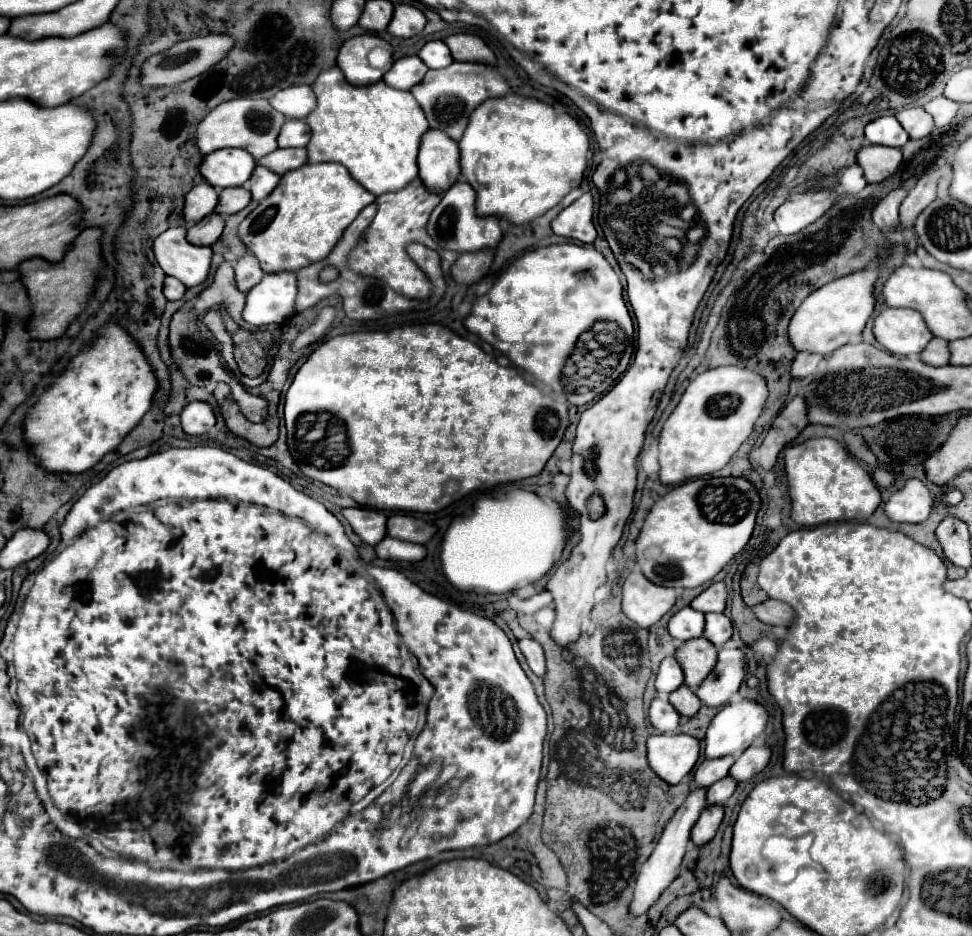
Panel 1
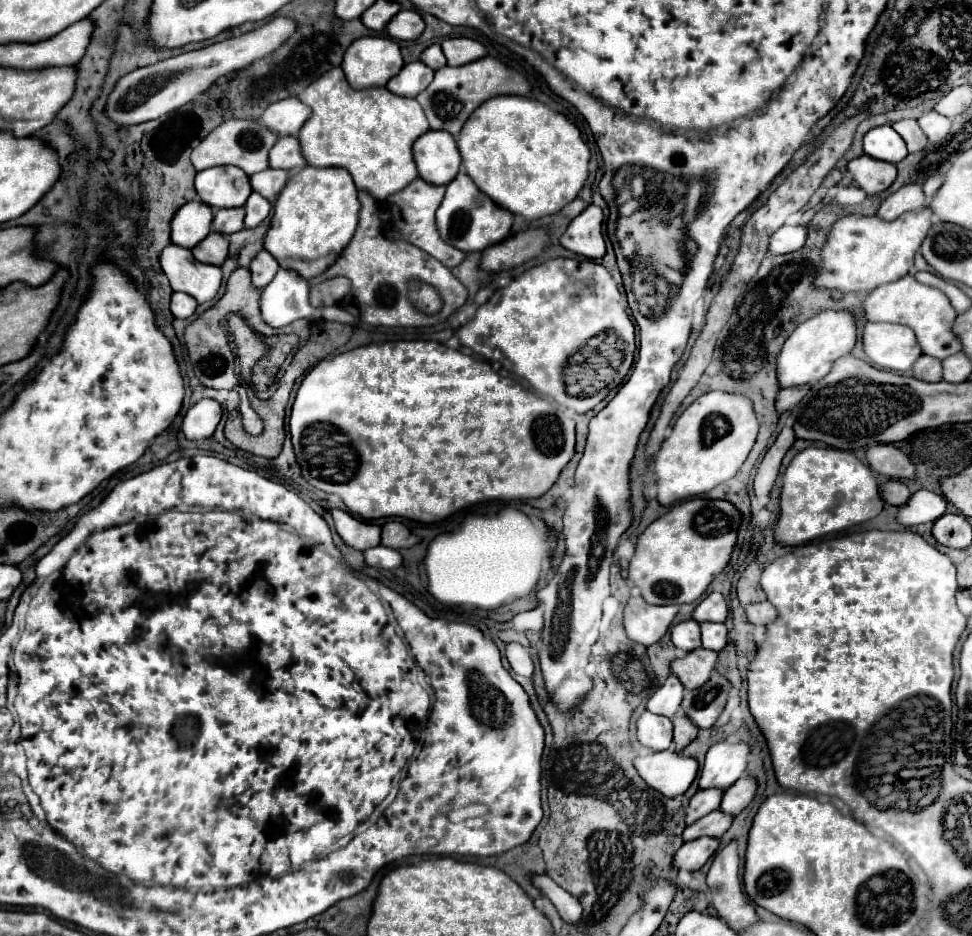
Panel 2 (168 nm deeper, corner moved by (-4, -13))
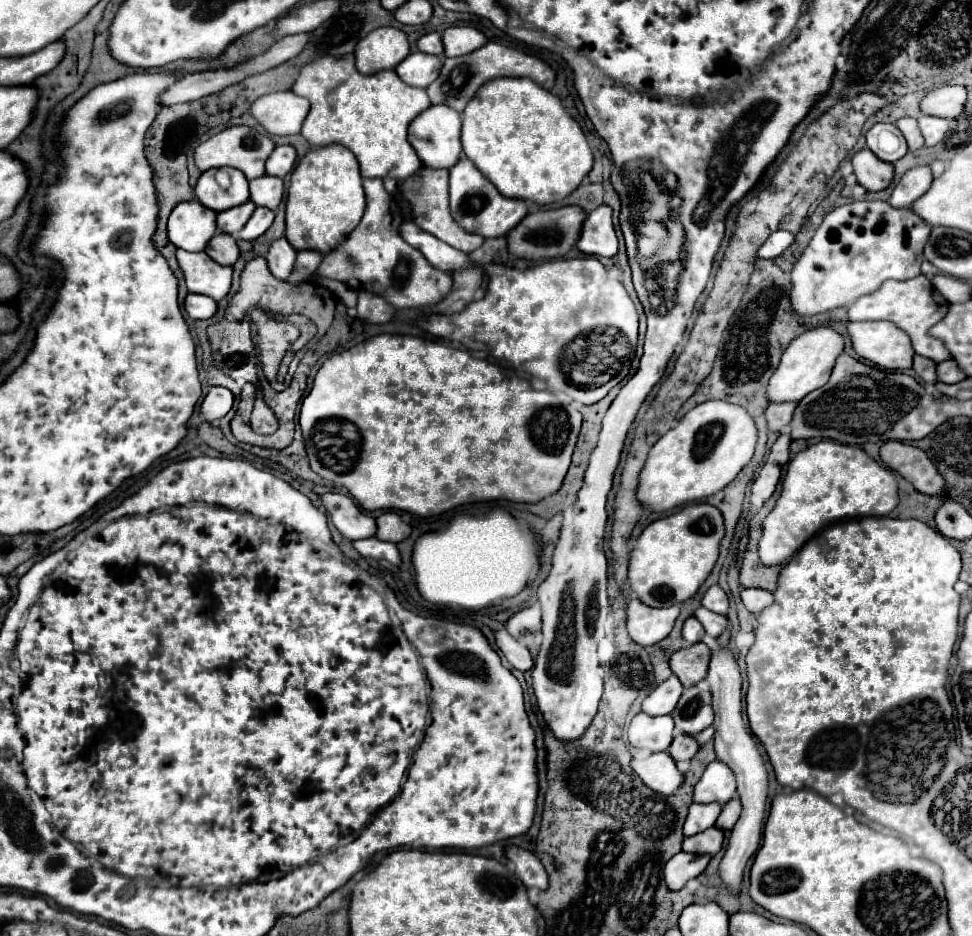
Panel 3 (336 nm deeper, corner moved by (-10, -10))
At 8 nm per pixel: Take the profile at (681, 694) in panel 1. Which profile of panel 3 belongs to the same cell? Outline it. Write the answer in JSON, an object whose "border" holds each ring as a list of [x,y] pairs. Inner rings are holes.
{"border":[[[677,735],[677,737],[673,739],[673,743],[669,745],[667,753],[679,763],[679,761],[689,761],[689,759],[697,753],[697,749],[699,749],[699,745],[697,745],[697,741],[695,741],[693,737]]]}

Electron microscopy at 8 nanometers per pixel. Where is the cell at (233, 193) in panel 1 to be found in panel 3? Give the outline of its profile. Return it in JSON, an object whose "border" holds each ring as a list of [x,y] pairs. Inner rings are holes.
{"border":[[[247,201],[243,205],[237,205],[233,209],[227,209],[227,211],[221,211],[217,215],[217,231],[219,233],[237,233],[243,229],[243,225],[249,221],[249,217],[253,215],[255,211],[255,203],[253,201]]]}

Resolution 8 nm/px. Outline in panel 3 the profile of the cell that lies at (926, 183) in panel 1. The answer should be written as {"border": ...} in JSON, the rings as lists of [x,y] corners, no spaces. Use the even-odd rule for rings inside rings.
{"border":[[[853,201],[835,207],[825,215],[823,223],[817,227],[809,245],[797,259],[793,267],[793,289],[789,295],[793,313],[797,315],[819,315],[837,307],[849,307],[859,297],[877,291],[887,279],[907,281],[917,277],[923,261],[923,247],[929,239],[931,227],[913,211],[891,207],[887,201]]]}

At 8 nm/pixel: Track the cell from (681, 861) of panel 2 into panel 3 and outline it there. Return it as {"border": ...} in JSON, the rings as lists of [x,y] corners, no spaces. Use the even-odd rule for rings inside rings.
{"border":[[[677,853],[665,865],[665,883],[669,891],[679,891],[685,887],[689,879],[699,877],[709,863],[709,855],[693,855],[693,853]]]}

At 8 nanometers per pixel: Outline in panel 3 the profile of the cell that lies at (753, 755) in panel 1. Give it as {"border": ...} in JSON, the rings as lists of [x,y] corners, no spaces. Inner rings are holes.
{"border":[[[737,799],[729,801],[727,807],[723,807],[723,811],[721,811],[721,815],[719,815],[715,827],[719,827],[721,831],[729,831],[729,829],[737,823],[739,813],[741,813],[741,805],[739,805],[739,801],[737,801]]]}

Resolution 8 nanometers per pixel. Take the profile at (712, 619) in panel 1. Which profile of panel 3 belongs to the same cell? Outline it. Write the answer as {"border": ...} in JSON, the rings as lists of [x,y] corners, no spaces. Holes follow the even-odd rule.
{"border":[[[699,607],[695,611],[695,617],[701,621],[707,635],[711,635],[711,637],[719,637],[721,631],[727,627],[727,617],[725,615],[717,615],[717,613],[713,613],[713,611],[705,609],[705,607]]]}

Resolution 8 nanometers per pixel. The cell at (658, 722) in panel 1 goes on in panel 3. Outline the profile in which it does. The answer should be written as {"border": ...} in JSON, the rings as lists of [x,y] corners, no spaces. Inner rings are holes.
{"border":[[[637,713],[629,725],[629,743],[651,753],[665,751],[673,741],[673,719]]]}

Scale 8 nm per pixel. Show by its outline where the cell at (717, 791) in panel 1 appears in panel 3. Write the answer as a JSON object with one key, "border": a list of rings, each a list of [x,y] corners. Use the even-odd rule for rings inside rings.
{"border":[[[711,827],[699,835],[687,837],[683,841],[683,851],[685,853],[699,853],[699,855],[715,855],[723,845],[723,833],[717,827]]]}

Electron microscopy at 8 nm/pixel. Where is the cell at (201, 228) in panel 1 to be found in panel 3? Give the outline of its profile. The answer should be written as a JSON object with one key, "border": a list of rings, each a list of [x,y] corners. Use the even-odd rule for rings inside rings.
{"border":[[[217,233],[209,243],[207,243],[207,249],[205,253],[217,261],[219,265],[233,265],[239,257],[239,247],[237,247],[237,241],[233,235],[227,235],[227,233]]]}

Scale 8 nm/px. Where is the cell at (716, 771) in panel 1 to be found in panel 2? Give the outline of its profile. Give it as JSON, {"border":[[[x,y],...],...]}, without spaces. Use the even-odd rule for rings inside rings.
{"border":[[[707,788],[707,790],[697,790],[689,802],[689,808],[687,808],[687,818],[685,822],[687,824],[693,824],[695,820],[703,818],[705,814],[713,812],[719,808],[719,802],[721,802],[721,796],[723,796],[723,790],[715,790],[715,788]]]}

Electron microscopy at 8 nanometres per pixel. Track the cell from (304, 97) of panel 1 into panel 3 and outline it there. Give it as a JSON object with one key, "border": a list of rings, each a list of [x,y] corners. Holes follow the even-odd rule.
{"border":[[[293,91],[269,93],[259,97],[249,113],[271,135],[295,135],[309,113],[309,101]]]}

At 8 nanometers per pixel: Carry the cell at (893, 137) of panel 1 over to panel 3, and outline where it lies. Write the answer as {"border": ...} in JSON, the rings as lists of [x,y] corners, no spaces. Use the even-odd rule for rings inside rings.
{"border":[[[889,123],[873,125],[865,137],[867,137],[867,147],[881,161],[887,161],[887,163],[895,163],[897,159],[901,159],[909,151],[901,131]]]}

